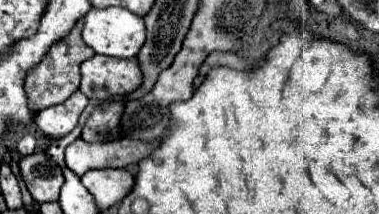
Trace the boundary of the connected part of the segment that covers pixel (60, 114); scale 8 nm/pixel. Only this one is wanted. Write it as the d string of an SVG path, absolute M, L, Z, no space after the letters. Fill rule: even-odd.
M74 91L66 103L52 105L40 111L40 119L36 119L38 129L48 139L62 139L66 137L76 125L82 111L88 105L88 97L82 91Z

